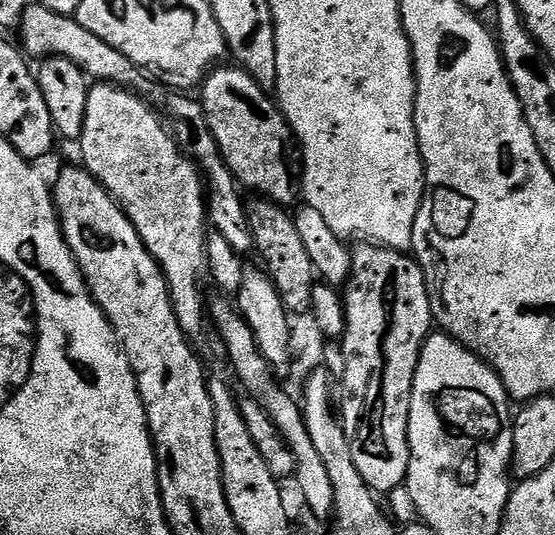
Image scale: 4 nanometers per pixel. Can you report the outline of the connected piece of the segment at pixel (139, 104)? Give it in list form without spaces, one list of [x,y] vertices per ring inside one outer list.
[[[96,84],[89,89],[88,99],[86,100],[85,126],[82,128],[81,136],[78,141],[80,154],[84,157],[82,166],[83,169],[87,170],[88,173],[116,199],[116,203],[120,205],[125,216],[134,224],[134,228],[138,232],[142,244],[148,249],[153,260],[159,264],[160,271],[163,272],[164,279],[168,282],[168,292],[172,296],[172,307],[174,308],[176,319],[182,328],[185,338],[189,340],[204,338],[207,336],[208,330],[210,334],[210,314],[206,309],[206,302],[204,306],[204,286],[200,283],[200,273],[203,275],[208,269],[208,261],[206,260],[206,252],[204,251],[204,240],[206,237],[206,182],[196,163],[176,145],[176,140],[172,137],[169,127],[162,121],[161,115],[159,118],[159,116],[144,102],[147,101],[145,101],[141,95],[130,90],[125,90],[122,86]]]

